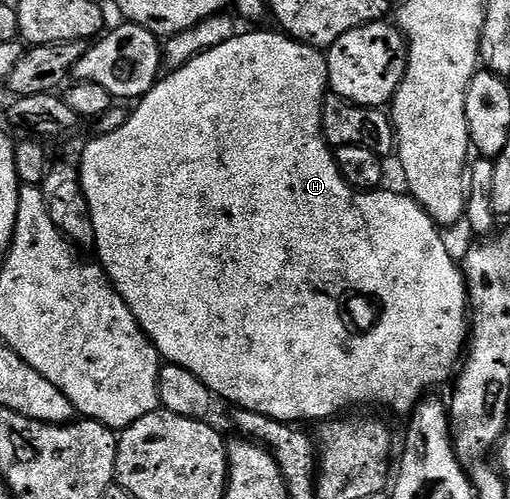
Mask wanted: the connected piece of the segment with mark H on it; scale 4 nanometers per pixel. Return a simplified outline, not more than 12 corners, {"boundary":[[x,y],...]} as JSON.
{"boundary":[[240,32],[88,141],[164,363],[288,424],[410,415],[469,342],[327,59]]}

